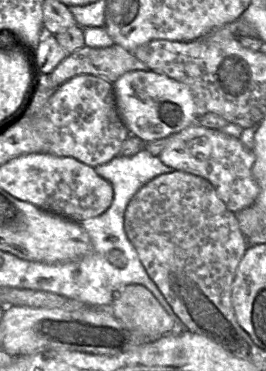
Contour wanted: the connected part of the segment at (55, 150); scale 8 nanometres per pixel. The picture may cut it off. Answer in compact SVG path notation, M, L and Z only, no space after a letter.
M78 75L59 86L44 107L44 113L53 123L49 153L72 157L93 168L119 155L130 132L118 112L113 83L93 75Z

